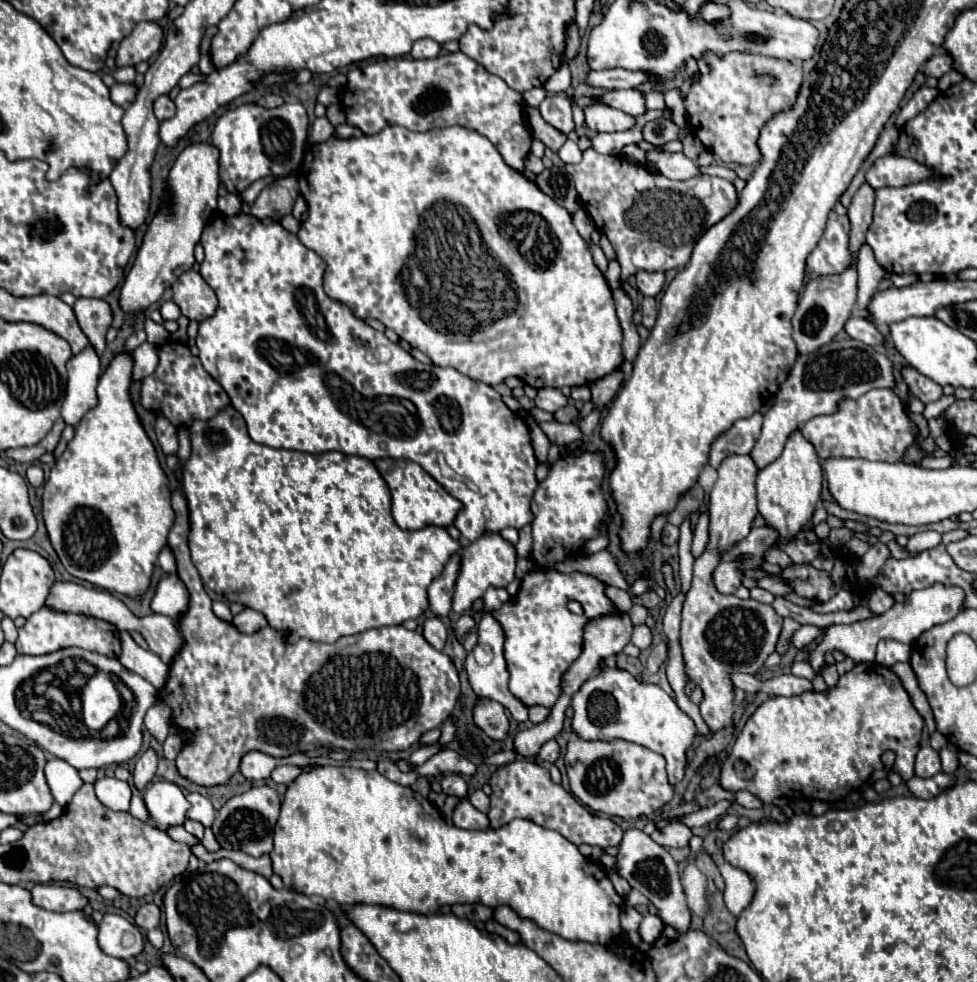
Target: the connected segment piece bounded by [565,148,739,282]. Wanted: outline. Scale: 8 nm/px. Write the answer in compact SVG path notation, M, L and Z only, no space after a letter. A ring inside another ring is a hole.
M587 148L579 164L567 164L567 172L573 176L583 208L593 218L595 226L611 240L617 260L621 264L621 280L637 272L631 256L637 244L655 240L667 254L661 270L685 266L691 258L697 240L719 220L723 220L739 202L737 190L729 180L697 176L693 180L669 180L663 174L649 172L645 166L633 166L625 156L605 156ZM699 188L699 196L695 194Z

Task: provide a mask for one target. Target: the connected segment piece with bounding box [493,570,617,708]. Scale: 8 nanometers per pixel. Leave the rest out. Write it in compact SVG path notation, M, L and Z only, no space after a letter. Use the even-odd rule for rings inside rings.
M557 570L529 572L519 588L517 602L507 602L493 616L505 630L505 660L511 674L509 690L525 706L547 706L551 708L561 694L561 672L581 652L581 628L585 620L617 612L611 600L603 594L605 584L593 576L573 572L563 574ZM577 600L583 606L583 616L569 612L567 602Z

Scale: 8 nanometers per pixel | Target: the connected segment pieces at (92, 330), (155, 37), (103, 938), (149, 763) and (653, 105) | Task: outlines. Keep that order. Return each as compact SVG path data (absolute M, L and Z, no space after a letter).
M79 298L73 310L81 330L85 332L93 348L97 348L97 354L101 356L105 350L105 334L113 320L111 306L101 298Z
M141 22L133 28L129 36L125 36L119 44L117 56L115 56L115 68L123 66L135 66L139 62L149 60L163 42L163 30L159 24L153 22Z
M105 914L99 924L99 946L109 956L129 960L143 952L143 936L127 918L119 914Z
M147 750L135 764L135 772L133 772L133 784L139 792L145 790L145 786L153 780L155 770L157 770L157 754L153 750Z
M649 92L645 96L645 108L649 108L649 110L661 110L661 108L665 108L663 94L661 92Z

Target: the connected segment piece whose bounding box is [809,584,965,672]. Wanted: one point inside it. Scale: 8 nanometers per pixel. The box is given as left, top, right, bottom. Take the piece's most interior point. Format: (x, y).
(922, 609)

